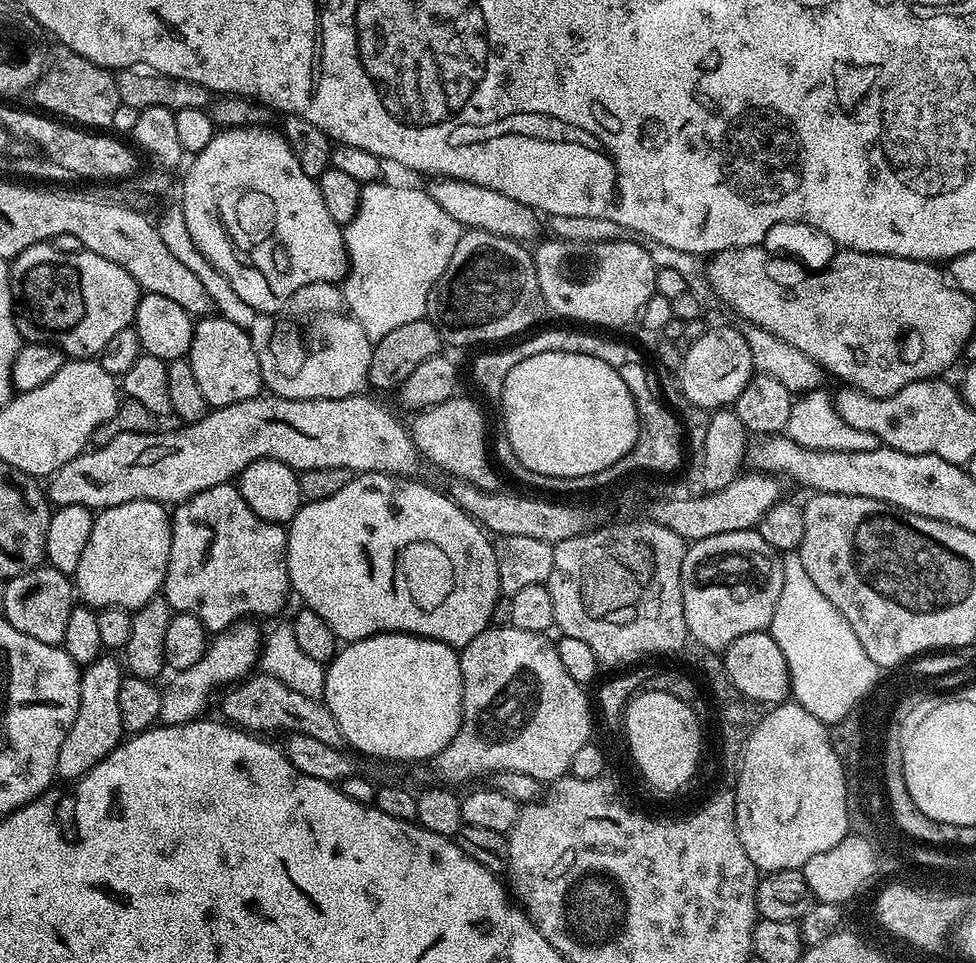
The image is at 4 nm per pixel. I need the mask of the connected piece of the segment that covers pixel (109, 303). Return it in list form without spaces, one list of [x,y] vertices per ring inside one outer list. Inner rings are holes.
[[[52,242],[35,244],[26,250],[22,250],[16,256],[13,256],[10,261],[10,279],[12,281],[12,311],[17,321],[23,322],[27,318],[34,327],[40,328],[40,332],[45,341],[49,345],[60,349],[65,357],[73,360],[87,360],[89,358],[99,357],[102,346],[106,346],[106,342],[110,342],[110,338],[114,338],[114,334],[118,334],[118,330],[129,327],[135,321],[136,307],[142,295],[140,283],[128,273],[122,266],[118,266],[114,262],[110,262],[106,258],[102,258],[98,254],[87,250],[75,250],[76,252],[63,252],[60,248],[55,248],[57,245]]]

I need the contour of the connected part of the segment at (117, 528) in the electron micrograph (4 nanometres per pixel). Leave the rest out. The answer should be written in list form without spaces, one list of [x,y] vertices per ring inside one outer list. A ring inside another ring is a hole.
[[[135,500],[106,508],[95,513],[90,542],[82,550],[82,562],[74,574],[74,592],[85,605],[97,610],[102,608],[127,608],[135,610],[153,600],[163,589],[166,570],[170,562],[172,545],[172,521],[165,505],[156,500]]]

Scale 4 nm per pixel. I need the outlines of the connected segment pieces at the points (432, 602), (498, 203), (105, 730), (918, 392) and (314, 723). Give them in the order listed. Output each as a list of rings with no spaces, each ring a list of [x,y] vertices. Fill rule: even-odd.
[[[365,472],[363,474],[353,475],[352,481],[346,486],[342,486],[342,490],[338,490],[338,494],[333,494],[331,498],[322,498],[321,500],[313,500],[305,503],[296,512],[296,516],[287,525],[288,534],[288,582],[293,593],[296,592],[304,599],[303,603],[314,610],[314,614],[318,614],[318,618],[322,618],[322,622],[326,622],[326,626],[330,626],[330,630],[334,630],[337,641],[351,642],[361,640],[362,638],[370,638],[377,636],[379,632],[402,632],[409,636],[423,636],[425,640],[441,640],[443,644],[449,644],[457,650],[466,647],[466,645],[474,638],[478,638],[478,634],[490,627],[492,624],[492,615],[494,614],[495,604],[502,598],[500,583],[498,582],[498,562],[496,561],[496,550],[493,541],[490,539],[489,533],[481,528],[476,521],[469,518],[463,510],[452,501],[451,495],[435,492],[432,488],[427,488],[424,484],[419,484],[416,478],[401,478],[398,476],[390,476],[387,472]]]
[[[436,178],[431,183],[432,185],[427,185],[426,188],[428,196],[434,198],[434,202],[438,202],[438,206],[442,206],[442,210],[446,210],[446,214],[450,214],[450,218],[454,218],[454,222],[458,222],[461,229],[477,228],[521,242],[532,239],[535,241],[536,232],[541,231],[537,213],[533,209],[527,208],[522,202],[514,202],[514,198],[506,198],[506,194],[498,194],[498,190],[486,190],[486,186],[447,178]]]
[[[101,654],[94,662],[83,665],[80,674],[78,718],[74,718],[74,726],[70,726],[62,742],[62,750],[58,750],[56,775],[61,781],[79,780],[96,763],[107,758],[125,739],[122,713],[118,711],[118,686],[122,679],[122,664],[112,656],[115,655]]]
[[[915,380],[902,390],[889,396],[868,396],[851,386],[842,386],[842,394],[834,394],[836,412],[854,430],[866,430],[874,434],[877,441],[885,448],[902,450],[906,454],[932,454],[932,422],[946,422],[954,416],[946,416],[946,412],[938,412],[948,408],[948,404],[956,404],[959,391],[948,402],[930,402],[930,386],[928,380]]]
[[[258,672],[249,675],[242,681],[237,681],[231,685],[222,695],[220,704],[223,716],[229,723],[256,734],[268,734],[264,732],[284,732],[283,734],[300,735],[315,738],[318,742],[323,742],[328,746],[339,747],[342,742],[338,724],[334,720],[334,716],[330,714],[330,710],[323,701],[307,699],[304,694],[298,691],[291,691],[288,686],[282,685],[282,682],[276,678],[270,678],[269,675]]]

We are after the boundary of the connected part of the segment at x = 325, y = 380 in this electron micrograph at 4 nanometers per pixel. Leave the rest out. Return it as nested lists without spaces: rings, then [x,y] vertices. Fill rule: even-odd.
[[[310,283],[308,286],[302,287],[300,290],[296,290],[292,295],[292,299],[288,304],[288,312],[294,315],[294,326],[291,322],[286,320],[275,320],[271,315],[260,314],[254,322],[254,326],[249,329],[249,336],[252,339],[252,345],[254,346],[255,353],[258,354],[258,358],[261,360],[260,369],[262,370],[263,380],[265,387],[276,396],[290,398],[291,400],[333,400],[338,397],[348,397],[357,395],[363,391],[363,387],[367,385],[370,358],[372,357],[372,341],[366,338],[366,332],[362,330],[362,326],[352,313],[348,311],[347,304],[344,301],[343,291],[336,284],[328,283]]]

